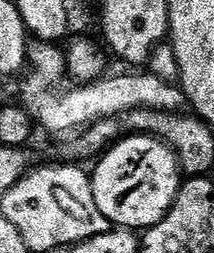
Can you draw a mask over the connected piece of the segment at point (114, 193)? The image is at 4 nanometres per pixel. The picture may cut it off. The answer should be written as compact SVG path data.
M126 135L115 140L101 154L98 166L90 173L90 186L92 187L92 199L96 199L96 207L100 207L100 215L110 222L111 226L131 231L145 231L151 229L172 207L178 190L182 187L184 174L178 166L177 155L163 143L159 137L149 135Z

